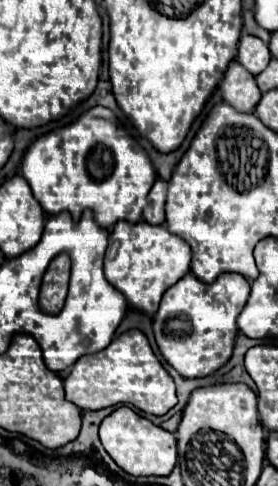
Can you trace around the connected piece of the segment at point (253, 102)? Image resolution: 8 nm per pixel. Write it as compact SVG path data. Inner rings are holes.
M233 60L221 82L221 94L227 104L239 112L253 112L261 100L261 90L257 88L255 76L249 74L237 60Z

